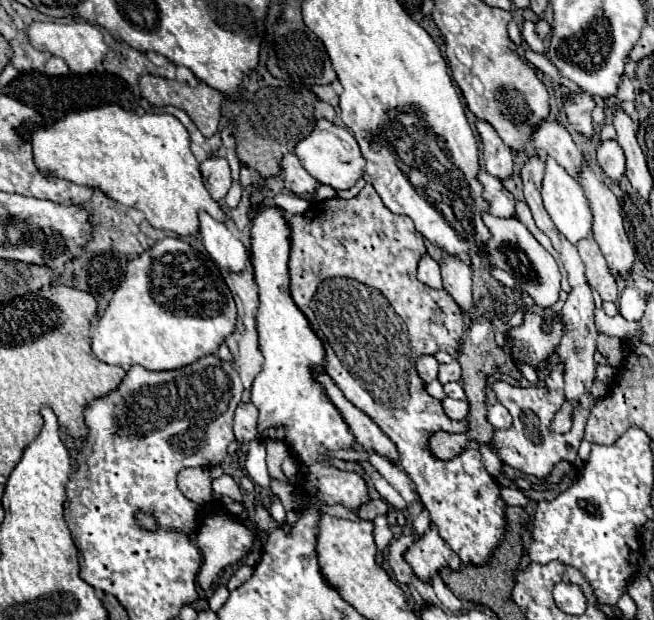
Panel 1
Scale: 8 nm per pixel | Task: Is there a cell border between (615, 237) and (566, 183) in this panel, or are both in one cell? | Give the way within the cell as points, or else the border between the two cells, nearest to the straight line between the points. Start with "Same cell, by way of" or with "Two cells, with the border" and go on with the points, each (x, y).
Two cells, with the border (579, 179), (580, 186), (582, 187), (582, 190), (584, 191), (586, 198), (588, 199), (593, 214), (592, 236)

